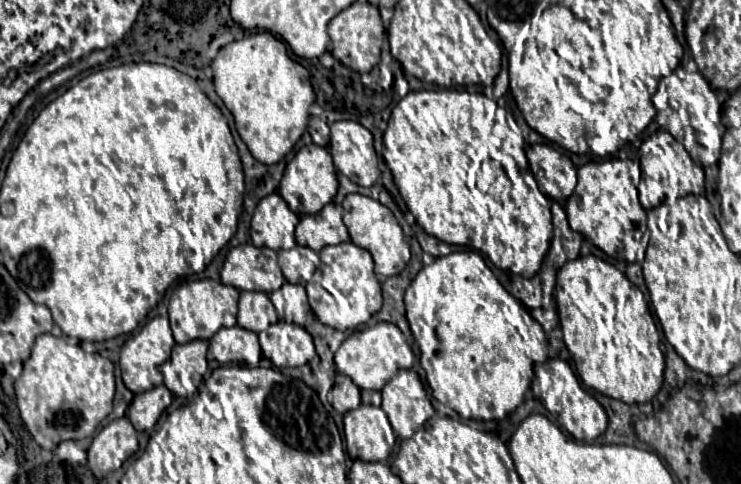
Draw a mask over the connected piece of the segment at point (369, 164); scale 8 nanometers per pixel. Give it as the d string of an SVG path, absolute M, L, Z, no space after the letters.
M336 121L330 135L330 155L340 173L352 183L372 187L378 177L378 155L372 145L372 133L356 121Z

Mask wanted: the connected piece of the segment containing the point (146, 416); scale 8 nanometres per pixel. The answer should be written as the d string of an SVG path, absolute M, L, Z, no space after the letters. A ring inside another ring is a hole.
M158 385L146 393L136 393L128 409L128 419L132 421L136 431L148 431L156 425L160 413L170 403L172 403L172 393L164 385Z

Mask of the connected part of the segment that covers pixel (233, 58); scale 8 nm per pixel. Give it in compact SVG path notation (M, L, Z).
M252 33L222 47L212 61L214 87L226 109L234 115L240 139L256 161L278 163L306 131L308 107L314 101L310 73L288 57L286 45L272 33Z

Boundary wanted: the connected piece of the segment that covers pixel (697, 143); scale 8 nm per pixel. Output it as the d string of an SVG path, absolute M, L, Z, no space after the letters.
M675 70L670 77L664 77L658 85L658 91L652 95L652 103L658 111L656 122L686 147L694 161L698 161L702 167L710 167L718 162L724 133L721 104L718 103L716 92L708 87L707 80L699 71L680 75Z

